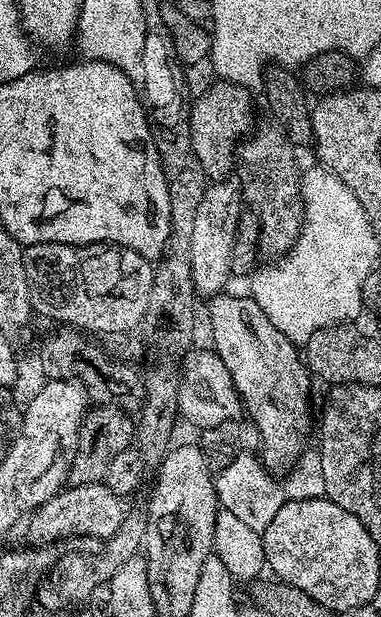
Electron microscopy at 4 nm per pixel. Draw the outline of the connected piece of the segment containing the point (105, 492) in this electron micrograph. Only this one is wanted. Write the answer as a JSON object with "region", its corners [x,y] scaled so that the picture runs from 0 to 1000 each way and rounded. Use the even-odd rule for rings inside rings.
{"region":[[[268,781],[223,784],[220,788],[178,786],[152,801],[108,817],[92,831],[79,835],[68,848],[71,865],[92,882],[152,880],[165,872],[291,872],[318,856],[318,843],[328,838],[325,809],[307,806]]]}

